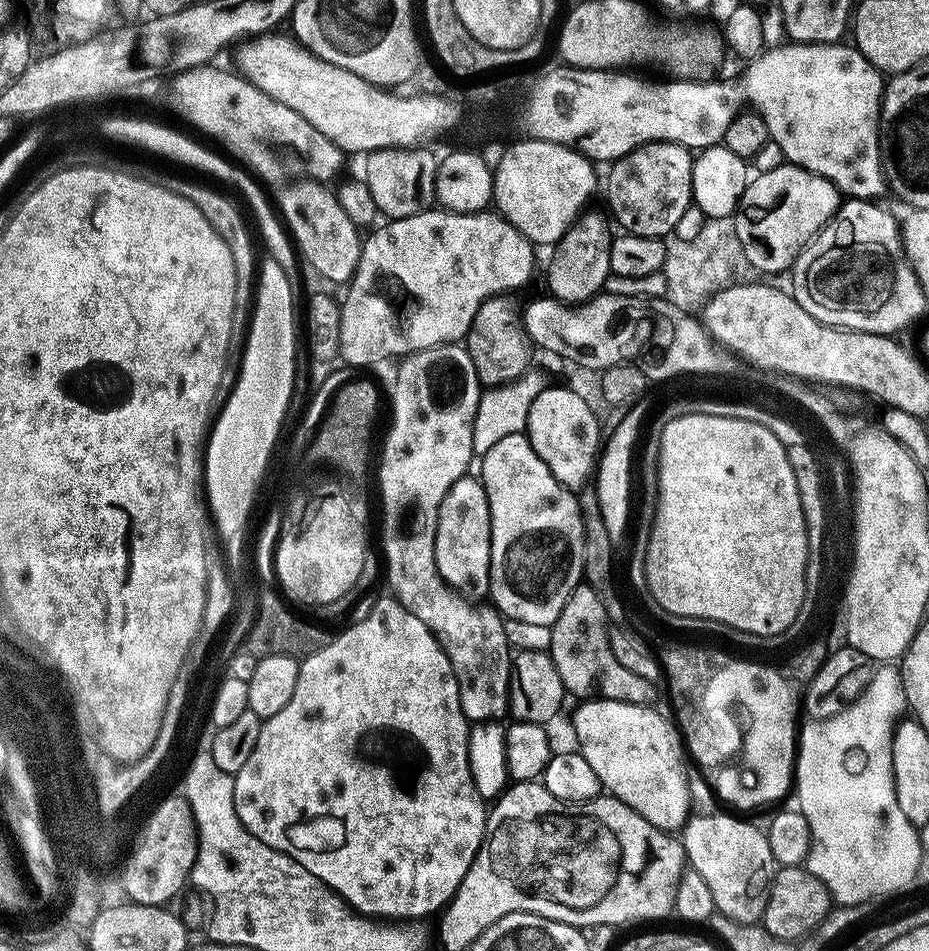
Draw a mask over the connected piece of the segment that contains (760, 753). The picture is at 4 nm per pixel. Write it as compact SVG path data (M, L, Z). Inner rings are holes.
M661 647L658 659L662 669L663 679L668 679L668 696L672 699L672 708L676 711L674 723L680 729L680 735L686 745L689 757L696 759L696 764L704 768L704 776L708 784L728 804L736 808L756 808L759 804L772 804L784 795L789 795L794 784L794 761L798 751L798 723L797 717L791 713L791 696L788 689L784 688L783 680L779 676L772 676L772 672L764 672L764 668L752 668L752 664L736 664L736 660L728 660L728 656L716 656L716 652L696 652L696 648L671 648L666 650Z

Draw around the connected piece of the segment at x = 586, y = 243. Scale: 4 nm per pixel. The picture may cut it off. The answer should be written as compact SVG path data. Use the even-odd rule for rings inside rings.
M587 212L576 217L564 237L551 249L552 265L548 268L548 288L552 292L549 293L569 306L583 304L597 295L607 285L612 271L610 246L614 236L613 233L608 233L609 221L604 221L596 212Z

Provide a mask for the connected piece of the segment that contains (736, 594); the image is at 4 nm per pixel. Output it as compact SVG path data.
M690 413L673 416L665 423L660 435L660 463L658 465L658 499L656 517L647 533L648 549L644 559L644 573L648 579L651 599L657 600L661 609L679 616L693 616L703 620L722 622L743 632L759 636L782 634L798 618L805 595L806 566L808 565L808 527L804 521L802 502L798 498L798 482L790 466L787 447L765 426L738 417L720 417L714 414Z

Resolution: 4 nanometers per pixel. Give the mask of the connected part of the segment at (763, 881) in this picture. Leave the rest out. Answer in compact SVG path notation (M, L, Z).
M693 815L682 829L684 854L691 871L696 872L710 886L716 912L721 916L737 920L740 924L756 924L766 910L772 880L778 867L770 842L763 831L752 824L739 820L736 816L696 816Z

